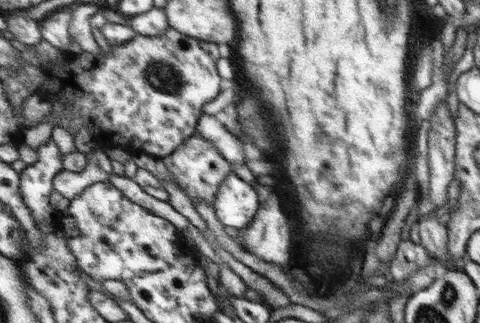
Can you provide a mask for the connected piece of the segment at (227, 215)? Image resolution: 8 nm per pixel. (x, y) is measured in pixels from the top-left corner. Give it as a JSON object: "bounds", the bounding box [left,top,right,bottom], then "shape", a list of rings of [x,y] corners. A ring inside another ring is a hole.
{"bounds":[213,172,261,230],"shape":[[[231,172],[218,188],[213,207],[221,225],[243,230],[250,227],[261,210],[261,199],[254,186]]]}

